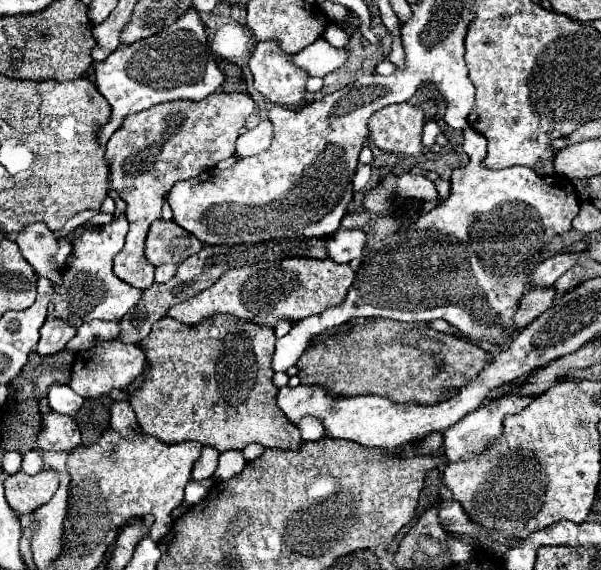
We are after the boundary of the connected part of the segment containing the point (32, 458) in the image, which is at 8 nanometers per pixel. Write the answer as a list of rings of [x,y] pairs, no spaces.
[[[28,451],[24,453],[24,461],[22,461],[22,471],[26,475],[36,475],[42,471],[42,459],[38,451]]]

